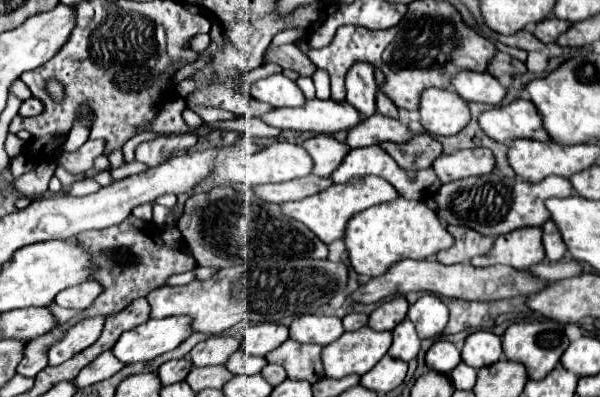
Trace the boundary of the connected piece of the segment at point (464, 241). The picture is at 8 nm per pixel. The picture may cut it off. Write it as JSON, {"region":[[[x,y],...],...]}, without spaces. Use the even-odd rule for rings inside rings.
{"region":[[[449,226],[449,234],[453,234],[455,244],[453,248],[439,252],[437,260],[441,264],[459,264],[459,262],[469,262],[475,256],[483,256],[493,248],[495,236],[481,236],[479,232],[463,226]]]}

